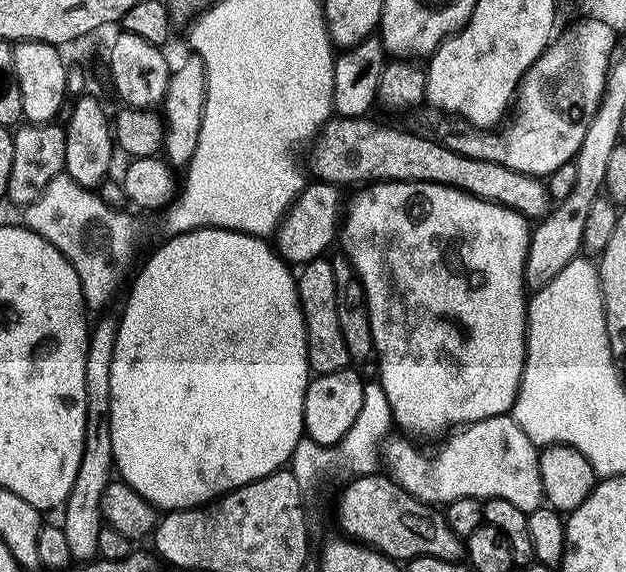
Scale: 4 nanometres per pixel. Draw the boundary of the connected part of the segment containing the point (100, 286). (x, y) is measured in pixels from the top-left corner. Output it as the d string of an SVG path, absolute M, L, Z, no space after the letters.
M62 171L30 205L24 206L26 229L35 231L51 243L75 267L83 291L86 310L101 309L113 297L117 284L125 277L125 268L133 261L133 240L137 225L124 212L107 207L91 189L79 187Z

